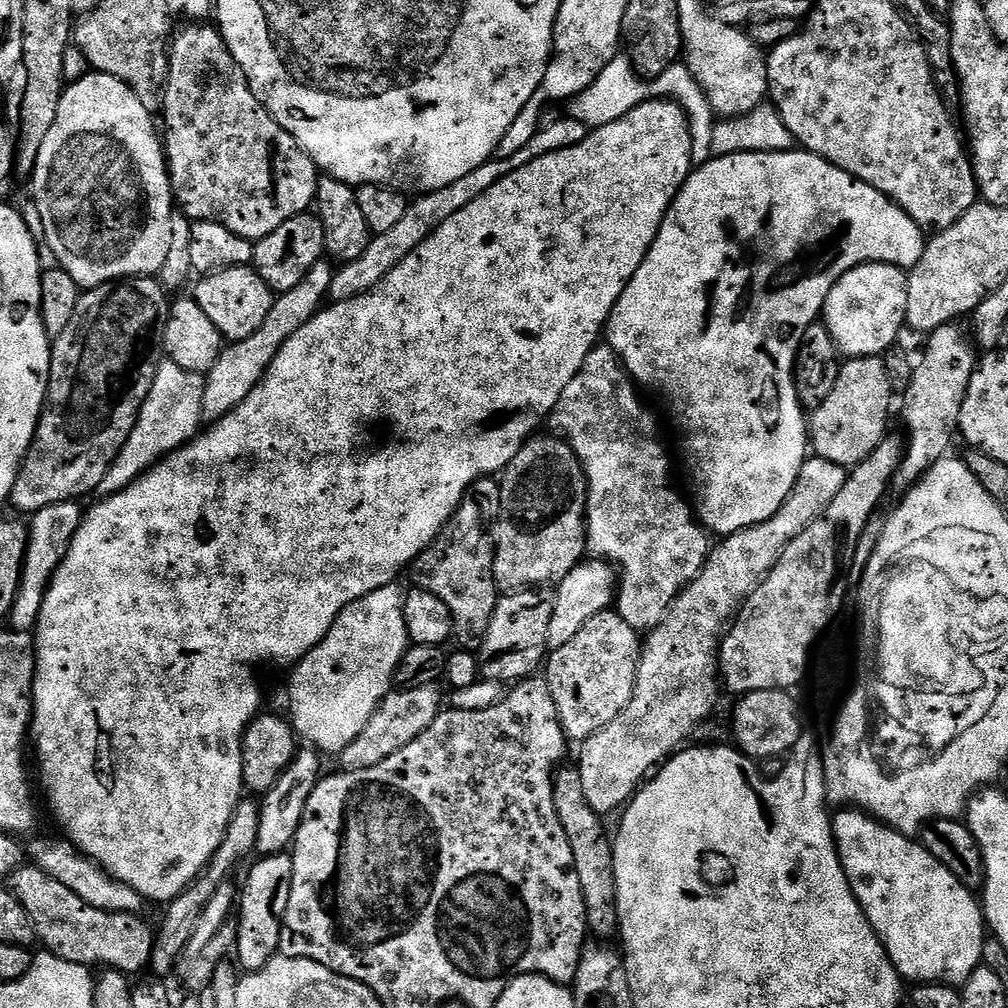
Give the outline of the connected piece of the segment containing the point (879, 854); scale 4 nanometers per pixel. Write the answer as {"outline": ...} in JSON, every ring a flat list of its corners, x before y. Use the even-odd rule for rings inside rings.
{"outline":[[840,810,832,816,832,836,836,840,836,853,842,862,842,870,846,874,846,878,850,882,850,886,854,890,854,894,858,898,858,902,862,906,862,910,866,914,866,918,870,922,870,926,878,934,878,938,884,944,884,949,888,951,888,957,894,962,894,966,898,970,898,974,905,981,921,984,951,984,953,986,963,986,970,978,970,974,974,974,976,968,981,967,984,956,984,932,986,936,986,921,984,918,984,910,979,899,974,897,973,889,967,888,962,881,954,878,954,874,950,874,950,870,946,870,946,866,942,866,938,862,938,858,934,858,934,854,930,854,924,849,923,843,919,839,911,836,903,836,900,832,895,832,889,828,887,824,880,823,874,817,869,816,867,812,859,810]]}

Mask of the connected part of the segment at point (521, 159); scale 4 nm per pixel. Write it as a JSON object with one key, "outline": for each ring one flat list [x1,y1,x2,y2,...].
{"outline":[[565,115,565,120,556,120,553,124,545,123,540,132,534,134,534,138,530,138,530,142,526,142,526,146,522,146,522,150,518,150,518,154,487,160,482,166,478,166,478,170,470,170,470,174,466,174,466,178,458,178,458,182,454,182,450,186,442,186,442,190,417,195,409,203,406,215,397,225,386,230,386,234,373,235,362,258,343,265,333,275,331,299,333,301,349,300,366,294,374,286,378,286,378,282,382,282,386,278,386,274,390,274,390,270,394,270,394,266,398,266,398,262,402,262,402,258,406,258,415,248,422,246,422,242,426,242,426,238,430,238,434,234,434,230,438,230,438,226,442,226,442,222,446,222,446,218,458,214,458,210,462,210,462,206,470,206,470,202,474,202,474,198,482,198,482,194,486,194,486,190,490,190,490,186,494,186,494,182,502,182,502,178,506,178,506,174,510,174,514,170,522,170,522,166,534,162,534,158,542,158,546,154,554,154,558,150,578,146,578,142,582,142,588,137,589,131,585,124,575,120,572,115]]}

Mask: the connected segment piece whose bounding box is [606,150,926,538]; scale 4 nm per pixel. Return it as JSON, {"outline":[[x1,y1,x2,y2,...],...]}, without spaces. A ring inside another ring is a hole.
{"outline":[[738,152,712,156,704,165,693,167,689,172,686,182,668,207,658,238,654,238,654,246,650,246,642,266,638,266,634,278,630,278,622,298,618,298,610,314,606,325,606,344,619,354,624,361,624,369,641,389,649,388,664,399,684,439,684,452,689,456,688,468,696,483,694,511,709,533,716,535,717,532,720,538,732,536,774,518,786,502,790,490,794,490,794,482,798,482,798,474,810,456,810,424,806,419,806,409,801,406,796,393,796,355,802,334,806,334,808,327,821,319,826,298,830,290,834,290,838,278,863,264,892,264,896,268,911,270,922,262,925,243,925,229,917,226,914,218,906,215,889,196,874,190,874,186,866,182,855,180,838,166,812,152]]}

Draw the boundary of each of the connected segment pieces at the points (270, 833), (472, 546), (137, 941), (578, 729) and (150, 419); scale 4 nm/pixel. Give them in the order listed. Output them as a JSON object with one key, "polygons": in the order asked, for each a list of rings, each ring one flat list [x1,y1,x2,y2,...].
{"polygons":[[[301,747,282,778,263,795,260,807,256,852,261,857,283,855,294,843,305,814,306,804,322,778,321,755,312,747]],[[495,479,479,480,469,490,448,527,410,566,413,585,446,602,452,615,455,639,464,650,479,650,484,645,494,618,498,589,494,564,497,537,493,529,500,518,500,486]],[[35,866,14,870,7,877,6,884,18,898,18,902,22,902,26,914,30,914,37,941,58,958,87,969,91,969,92,964,97,964,97,969,125,974,140,972,143,968,145,971,151,965,156,937,153,925,151,928,143,920,143,915,98,910,98,906,82,902,82,898,78,898,74,890,62,886,58,878,50,878,50,874]],[[609,610,590,618,582,630,567,642,566,646,553,651,546,660,546,679,554,694,554,702,558,706,560,725,564,734,572,742,583,742,590,739,598,730,610,726,614,718,618,718,630,706,636,674,640,671,640,654,642,651,641,637,620,617,619,611]],[[167,358,161,360,154,386,150,386,150,394,138,414,134,430,118,458,114,458,110,470,106,470,106,478,102,478,98,489,101,497,126,490,126,486,133,484,165,456,196,439,204,420,204,382,205,377,201,373,182,370]]]}

